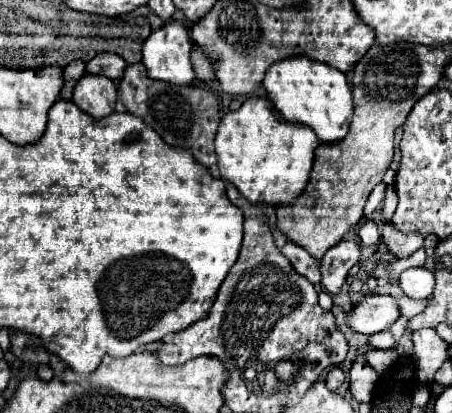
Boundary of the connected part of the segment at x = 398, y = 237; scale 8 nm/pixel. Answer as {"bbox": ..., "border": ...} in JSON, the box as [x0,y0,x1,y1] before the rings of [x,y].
{"bbox":[381,223,423,259],"border":[[[391,223],[387,225],[381,225],[381,239],[387,247],[389,253],[393,253],[395,257],[403,259],[403,257],[411,257],[417,249],[423,247],[423,237],[419,235],[403,235],[403,233],[397,233]]]}

